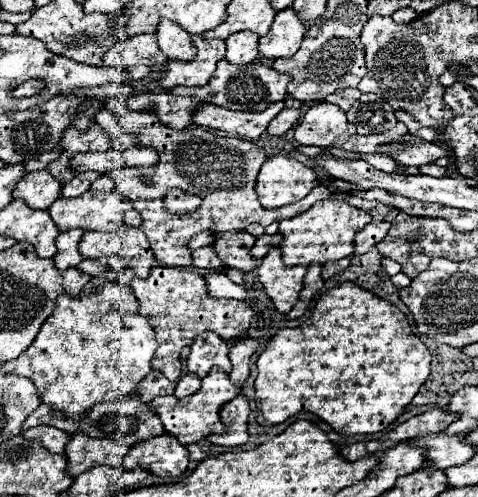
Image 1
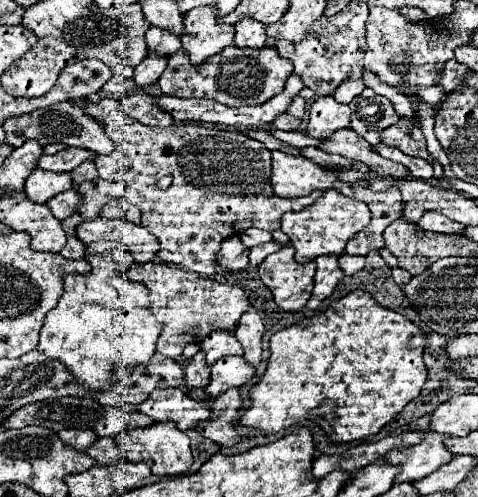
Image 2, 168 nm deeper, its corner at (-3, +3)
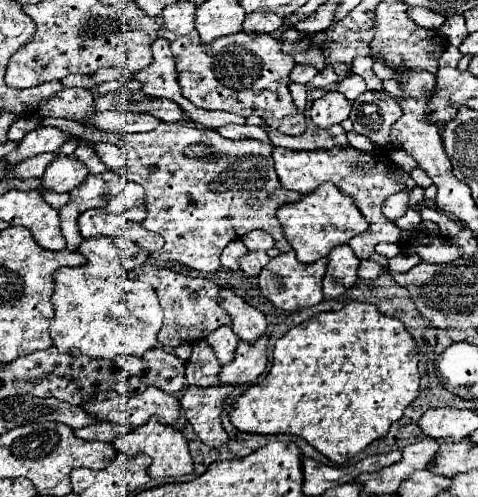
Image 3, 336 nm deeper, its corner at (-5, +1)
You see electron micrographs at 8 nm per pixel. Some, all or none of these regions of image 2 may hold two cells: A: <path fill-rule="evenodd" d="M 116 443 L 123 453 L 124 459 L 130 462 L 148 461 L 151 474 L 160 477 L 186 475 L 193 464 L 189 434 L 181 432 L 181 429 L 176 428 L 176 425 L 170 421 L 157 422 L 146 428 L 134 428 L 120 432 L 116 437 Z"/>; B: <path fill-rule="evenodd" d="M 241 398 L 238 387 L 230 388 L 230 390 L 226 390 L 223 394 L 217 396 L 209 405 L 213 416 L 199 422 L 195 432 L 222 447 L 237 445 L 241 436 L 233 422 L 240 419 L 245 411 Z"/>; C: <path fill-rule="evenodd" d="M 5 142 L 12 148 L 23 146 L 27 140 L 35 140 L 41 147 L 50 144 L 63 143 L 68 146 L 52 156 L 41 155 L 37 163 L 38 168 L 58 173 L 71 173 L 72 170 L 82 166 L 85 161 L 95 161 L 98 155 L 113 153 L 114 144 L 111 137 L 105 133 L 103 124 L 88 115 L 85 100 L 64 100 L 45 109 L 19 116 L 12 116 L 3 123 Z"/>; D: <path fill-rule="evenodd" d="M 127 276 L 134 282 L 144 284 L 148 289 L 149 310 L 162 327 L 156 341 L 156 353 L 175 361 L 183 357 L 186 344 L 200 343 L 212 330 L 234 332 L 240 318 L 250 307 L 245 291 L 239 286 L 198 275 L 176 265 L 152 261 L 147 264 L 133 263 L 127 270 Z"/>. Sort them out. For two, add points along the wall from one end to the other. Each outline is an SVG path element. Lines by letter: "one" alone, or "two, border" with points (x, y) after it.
A: one
B: one
C: two, border (68, 147), (84, 147), (98, 154)
D: one

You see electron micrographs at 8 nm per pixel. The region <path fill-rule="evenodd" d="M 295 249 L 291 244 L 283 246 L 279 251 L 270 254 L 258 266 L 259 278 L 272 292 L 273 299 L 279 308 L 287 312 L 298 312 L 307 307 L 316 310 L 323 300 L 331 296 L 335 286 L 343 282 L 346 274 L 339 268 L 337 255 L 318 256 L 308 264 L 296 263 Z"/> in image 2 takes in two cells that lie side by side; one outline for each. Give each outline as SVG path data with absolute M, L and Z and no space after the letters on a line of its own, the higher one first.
M291 244L270 254L258 266L259 278L272 292L279 308L298 312L306 307L313 291L316 263L296 263Z
M323 255L315 259L316 271L314 275L313 291L306 303L309 310L316 310L323 300L331 296L335 286L343 282L346 274L339 268L337 255Z

